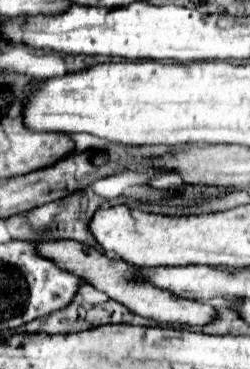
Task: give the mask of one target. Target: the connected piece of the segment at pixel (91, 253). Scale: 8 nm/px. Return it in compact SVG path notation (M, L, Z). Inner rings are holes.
M57 240L57 242L37 242L37 248L43 256L55 260L61 268L75 272L83 280L87 280L91 286L97 290L109 294L109 298L125 304L131 312L151 318L159 324L163 322L179 322L179 324L189 324L189 326L203 326L215 320L215 310L209 302L205 300L191 300L191 298L177 298L171 292L159 290L151 286L149 282L143 282L137 278L137 270L129 268L125 262L111 260L107 258L101 250L89 248L85 244L79 244L75 240Z

